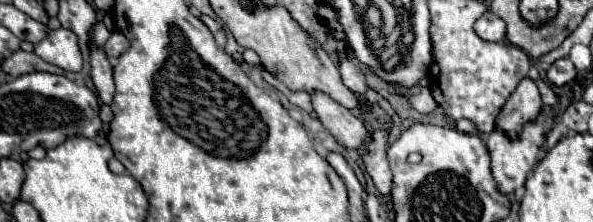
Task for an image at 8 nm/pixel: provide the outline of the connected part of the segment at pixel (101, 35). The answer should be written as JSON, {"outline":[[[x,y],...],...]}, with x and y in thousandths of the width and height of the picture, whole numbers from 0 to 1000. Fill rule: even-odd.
{"outline":[[[165,99],[165,108],[159,117],[159,135],[155,135],[155,180],[162,189],[162,207],[165,207],[165,216],[172,216],[172,207],[175,207],[175,189],[182,180],[182,162],[185,162],[185,144],[179,135],[179,117],[175,117],[172,99]]]}

